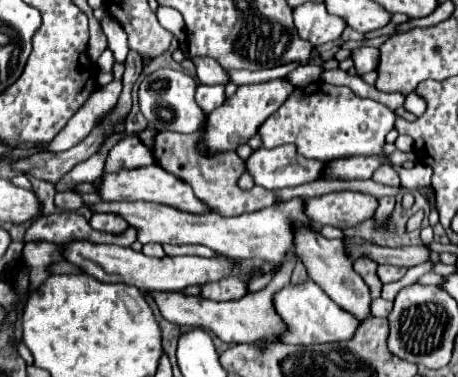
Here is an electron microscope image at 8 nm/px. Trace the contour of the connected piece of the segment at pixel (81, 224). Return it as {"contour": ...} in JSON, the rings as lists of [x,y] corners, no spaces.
{"contour":[[[57,212],[51,216],[37,218],[27,230],[25,230],[25,242],[35,240],[47,240],[53,244],[69,244],[75,240],[87,240],[97,244],[119,244],[119,246],[131,246],[137,239],[137,231],[129,226],[127,232],[115,236],[93,230],[87,220],[75,212]]]}

